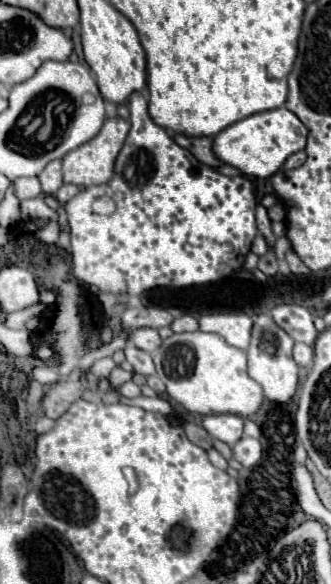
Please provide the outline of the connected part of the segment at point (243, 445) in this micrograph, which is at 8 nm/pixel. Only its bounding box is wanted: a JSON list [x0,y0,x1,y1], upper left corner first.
[233,437,261,467]

